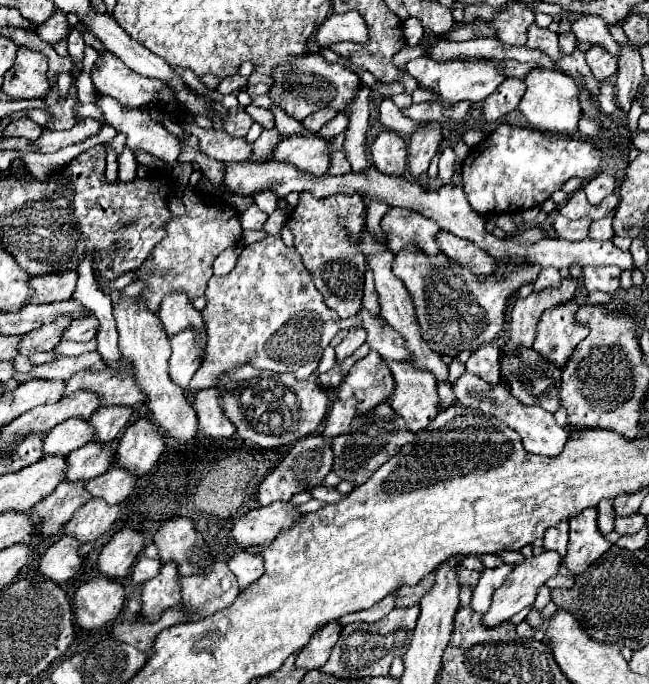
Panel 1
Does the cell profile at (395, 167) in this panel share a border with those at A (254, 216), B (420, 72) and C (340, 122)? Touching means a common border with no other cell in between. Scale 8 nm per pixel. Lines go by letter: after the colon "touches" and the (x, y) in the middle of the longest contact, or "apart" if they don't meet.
A: apart
B: apart
C: apart

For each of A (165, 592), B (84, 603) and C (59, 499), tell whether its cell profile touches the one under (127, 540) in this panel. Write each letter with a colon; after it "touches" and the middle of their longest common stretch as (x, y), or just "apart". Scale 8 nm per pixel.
A: apart
B: touches (109, 577)
C: apart

